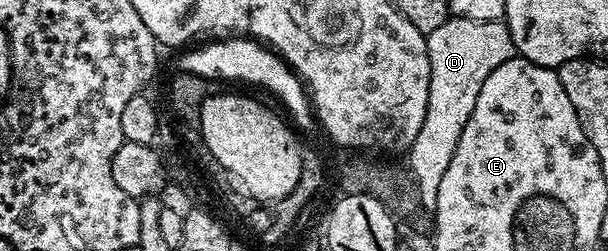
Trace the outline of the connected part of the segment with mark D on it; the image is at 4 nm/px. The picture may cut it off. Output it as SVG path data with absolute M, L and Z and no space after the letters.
M451 16L444 24L437 26L437 30L426 33L426 38L429 54L429 106L425 110L425 122L421 122L421 130L409 149L409 157L411 156L411 176L419 191L418 203L431 210L437 202L437 190L441 190L441 178L445 178L445 170L449 170L449 162L453 162L453 150L457 150L461 130L465 130L465 122L469 122L469 114L473 114L473 106L477 106L477 94L481 94L485 78L489 78L489 74L493 74L501 62L516 55L516 50L503 20L473 22L469 18Z

